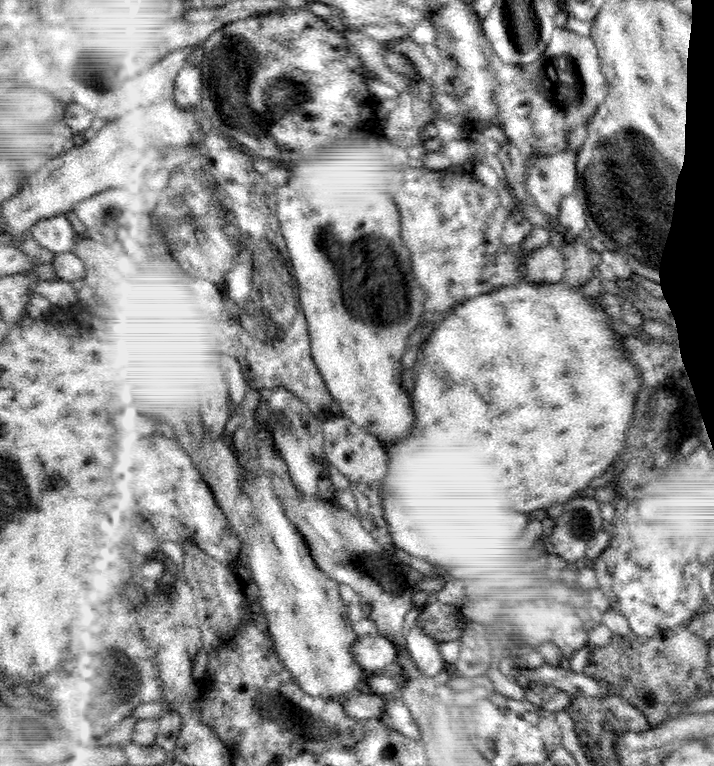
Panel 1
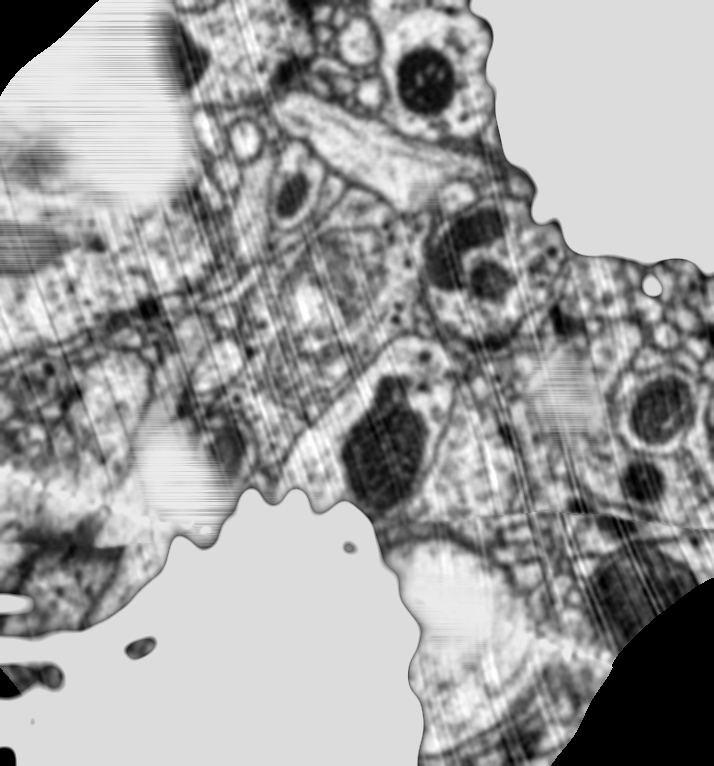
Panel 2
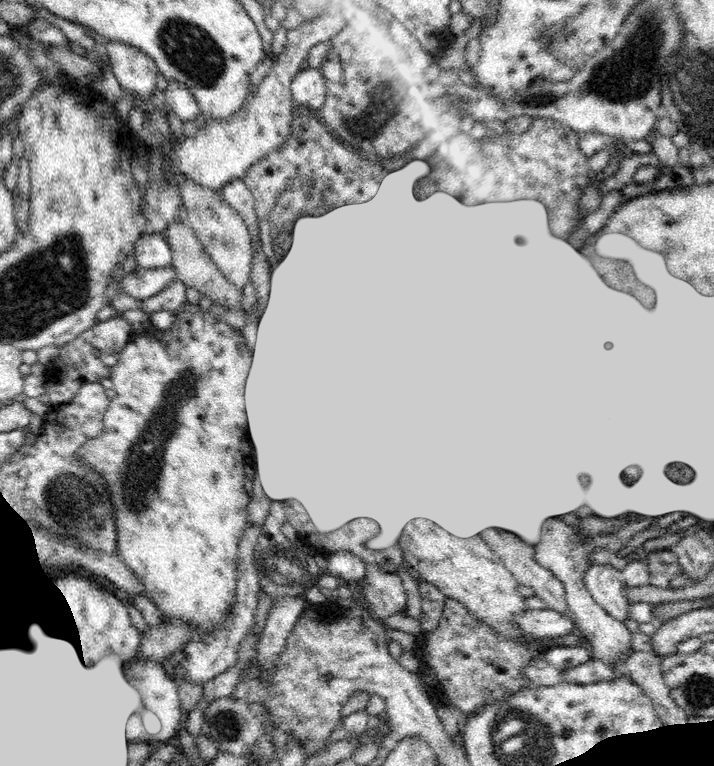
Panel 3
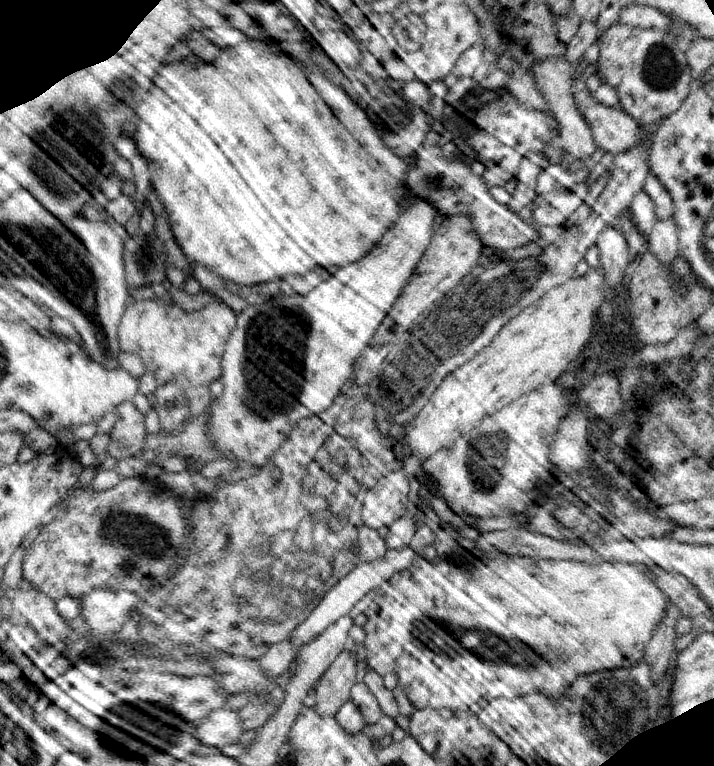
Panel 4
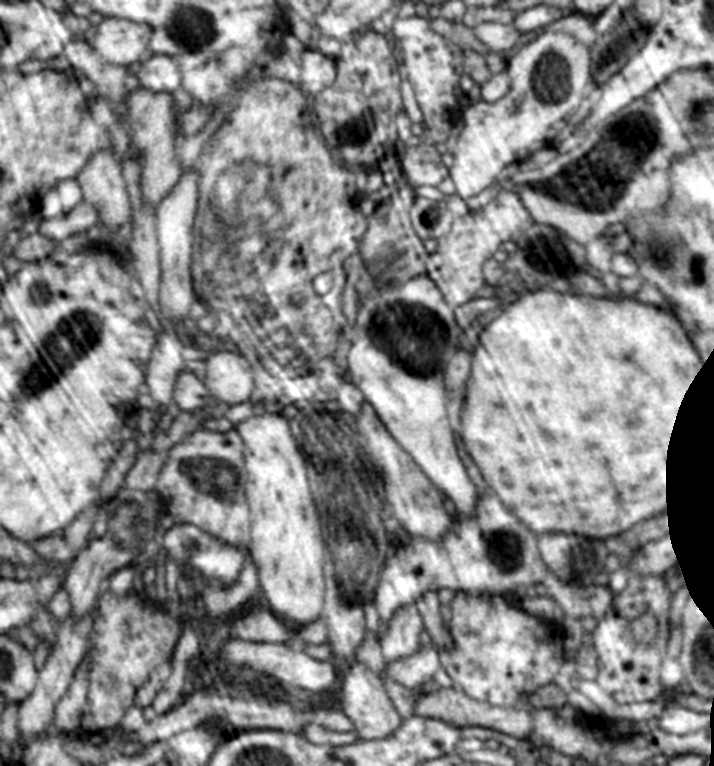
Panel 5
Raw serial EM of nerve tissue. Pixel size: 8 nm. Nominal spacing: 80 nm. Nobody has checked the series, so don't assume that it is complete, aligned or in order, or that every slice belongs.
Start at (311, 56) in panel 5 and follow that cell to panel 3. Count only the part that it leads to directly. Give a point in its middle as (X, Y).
(309, 90)

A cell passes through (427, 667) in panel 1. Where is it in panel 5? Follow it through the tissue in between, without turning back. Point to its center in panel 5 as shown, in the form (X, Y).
(405, 633)

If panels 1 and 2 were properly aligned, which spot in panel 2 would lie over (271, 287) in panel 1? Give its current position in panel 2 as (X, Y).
(323, 370)

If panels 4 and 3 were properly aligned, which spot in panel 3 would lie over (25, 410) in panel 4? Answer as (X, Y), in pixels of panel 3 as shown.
(500, 8)

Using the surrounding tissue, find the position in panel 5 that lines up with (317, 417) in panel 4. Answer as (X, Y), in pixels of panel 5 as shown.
(341, 347)

